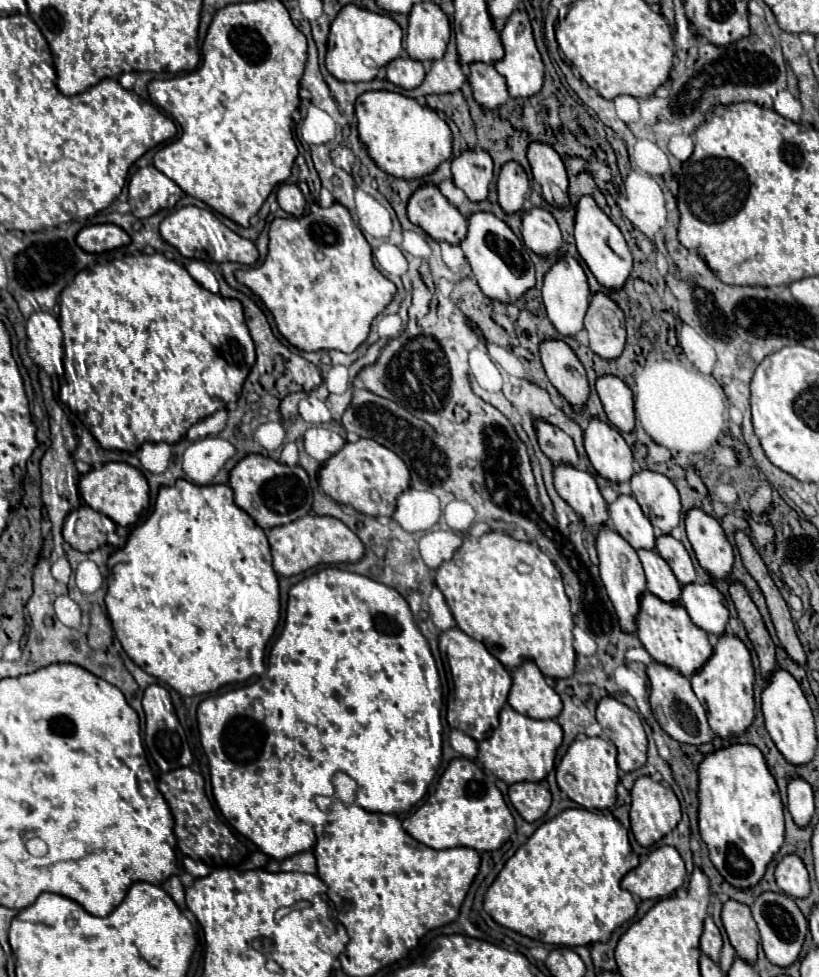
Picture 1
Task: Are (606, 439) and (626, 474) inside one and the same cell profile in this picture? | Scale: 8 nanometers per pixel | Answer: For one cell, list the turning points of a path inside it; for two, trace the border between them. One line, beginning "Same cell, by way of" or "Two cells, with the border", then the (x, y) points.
Same cell, by way of (616, 467)

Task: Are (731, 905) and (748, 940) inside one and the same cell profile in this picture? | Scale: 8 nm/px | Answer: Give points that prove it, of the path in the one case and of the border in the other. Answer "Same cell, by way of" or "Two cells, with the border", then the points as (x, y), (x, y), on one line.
Same cell, by way of (731, 926)

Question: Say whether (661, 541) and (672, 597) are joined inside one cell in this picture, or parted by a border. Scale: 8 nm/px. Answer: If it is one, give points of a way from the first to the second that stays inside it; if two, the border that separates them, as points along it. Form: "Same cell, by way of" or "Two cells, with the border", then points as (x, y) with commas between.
Two cells, with the border (655, 549), (660, 558), (663, 558), (668, 563), (681, 586)

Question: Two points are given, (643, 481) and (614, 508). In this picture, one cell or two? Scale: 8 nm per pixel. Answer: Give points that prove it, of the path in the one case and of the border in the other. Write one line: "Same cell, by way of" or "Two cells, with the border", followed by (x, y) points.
Two cells, with the border (631, 495), (636, 499), (637, 505), (640, 505), (645, 517), (652, 523), (657, 535)

